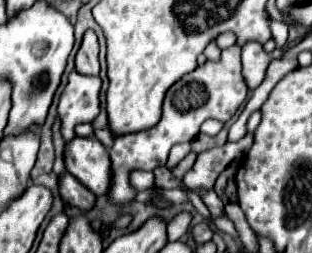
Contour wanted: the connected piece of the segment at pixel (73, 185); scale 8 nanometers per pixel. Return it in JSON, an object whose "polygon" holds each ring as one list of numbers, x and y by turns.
{"polygon":[[69,173,59,175,59,195,67,205,79,207,81,211,89,211,95,203,95,195]]}

